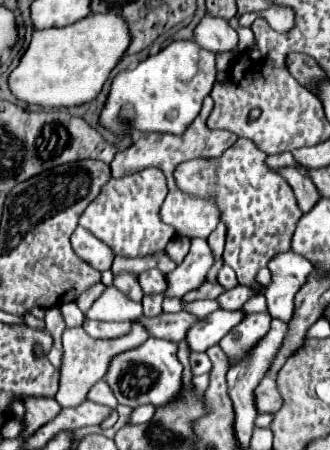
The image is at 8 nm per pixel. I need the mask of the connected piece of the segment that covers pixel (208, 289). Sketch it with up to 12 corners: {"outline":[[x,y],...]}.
{"outline":[[204,282],[184,294],[184,302],[216,298],[224,292],[218,282]]}

